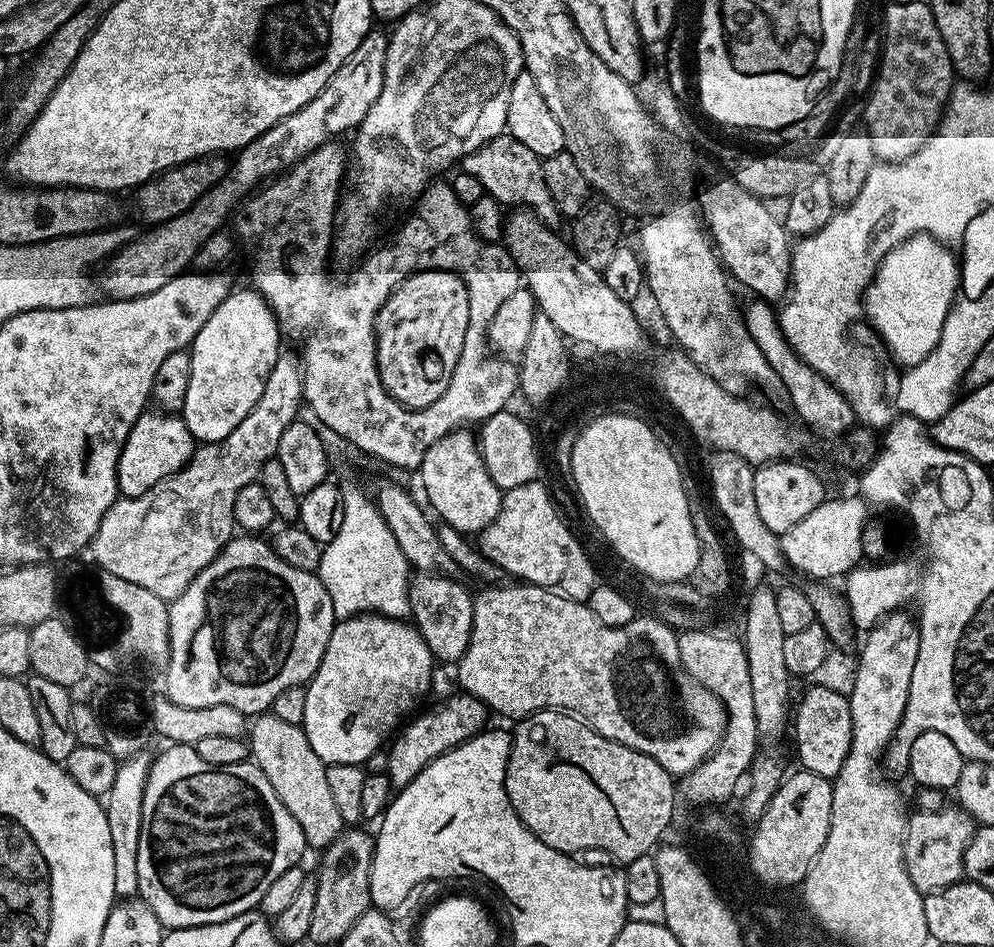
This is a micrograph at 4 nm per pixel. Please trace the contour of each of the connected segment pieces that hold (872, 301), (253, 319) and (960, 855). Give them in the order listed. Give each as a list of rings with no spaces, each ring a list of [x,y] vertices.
[[[927,234],[909,236],[901,244],[893,245],[892,249],[884,253],[877,264],[871,280],[864,289],[862,297],[862,312],[872,323],[872,328],[884,339],[886,347],[892,351],[892,356],[905,366],[918,365],[935,350],[939,336],[944,329],[948,312],[958,299],[956,288],[961,287],[960,265],[955,251],[952,252],[947,243],[936,240]]]
[[[251,287],[248,288],[242,289],[241,292],[239,290],[229,292],[228,297],[218,306],[218,310],[210,314],[206,326],[198,330],[190,345],[192,365],[182,415],[192,439],[197,442],[213,444],[225,440],[236,429],[238,422],[242,422],[242,418],[246,418],[246,414],[254,410],[256,400],[262,398],[264,378],[272,372],[272,362],[282,354],[280,348],[282,333],[273,317],[272,308],[269,304],[265,304],[263,296],[257,294]]]
[[[943,806],[933,812],[916,810],[909,815],[904,843],[904,865],[910,874],[910,882],[914,882],[916,889],[922,894],[937,892],[965,879],[966,846],[970,846],[977,827],[971,814],[959,806]]]

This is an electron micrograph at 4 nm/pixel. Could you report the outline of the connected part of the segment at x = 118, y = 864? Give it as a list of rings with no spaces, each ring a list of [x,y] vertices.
[[[140,751],[117,765],[114,784],[104,798],[105,812],[110,829],[111,845],[114,849],[114,888],[117,899],[133,899],[139,895],[138,886],[138,838],[141,837],[142,798],[145,794],[146,778],[151,768],[151,755]]]

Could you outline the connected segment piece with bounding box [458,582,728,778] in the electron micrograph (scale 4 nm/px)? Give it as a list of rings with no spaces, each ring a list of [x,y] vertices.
[[[512,582],[509,588],[496,587],[500,586],[485,587],[488,589],[481,596],[477,595],[472,602],[470,642],[467,650],[464,651],[464,657],[458,661],[460,684],[464,687],[461,689],[467,695],[478,698],[493,713],[501,712],[504,716],[516,716],[515,718],[523,718],[534,712],[545,710],[563,710],[569,714],[575,714],[579,719],[585,721],[588,727],[594,729],[599,736],[605,736],[607,740],[613,740],[622,746],[633,748],[654,758],[673,778],[685,776],[690,770],[694,770],[718,747],[728,725],[728,712],[724,709],[723,702],[705,684],[697,682],[684,668],[677,629],[672,629],[670,625],[663,624],[660,620],[651,620],[648,616],[642,617],[643,615],[632,619],[626,626],[608,628],[602,622],[598,622],[598,618],[594,618],[587,603],[569,600],[567,596],[551,588],[540,588],[536,584],[523,582]]]

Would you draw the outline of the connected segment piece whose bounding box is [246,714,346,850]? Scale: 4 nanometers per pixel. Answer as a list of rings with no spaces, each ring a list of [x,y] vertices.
[[[260,714],[251,721],[246,739],[251,763],[266,774],[266,782],[270,782],[274,794],[278,794],[278,802],[282,802],[282,806],[290,810],[294,822],[302,826],[305,845],[309,849],[328,848],[330,842],[345,831],[346,825],[342,814],[338,814],[334,797],[330,795],[325,762],[318,758],[314,746],[310,746],[310,738],[303,727],[271,714]]]

